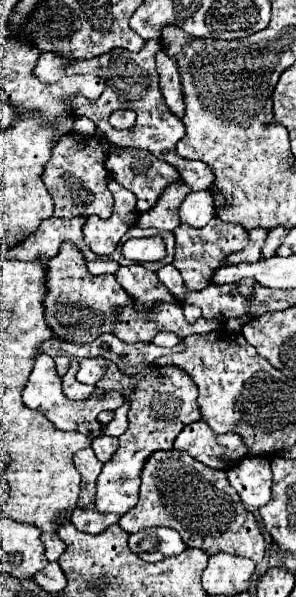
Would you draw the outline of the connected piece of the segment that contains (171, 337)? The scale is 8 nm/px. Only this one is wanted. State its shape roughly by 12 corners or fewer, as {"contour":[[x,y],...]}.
{"contour":[[172,332],[156,334],[156,346],[174,348],[180,338]]}

